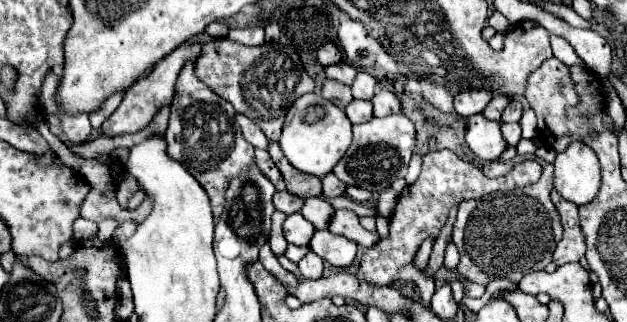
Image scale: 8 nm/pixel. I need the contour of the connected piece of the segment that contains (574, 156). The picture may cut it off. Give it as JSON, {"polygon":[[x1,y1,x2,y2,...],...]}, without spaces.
{"polygon":[[582,141,570,143,554,161,554,189,576,205,592,201,600,189,600,163]]}

